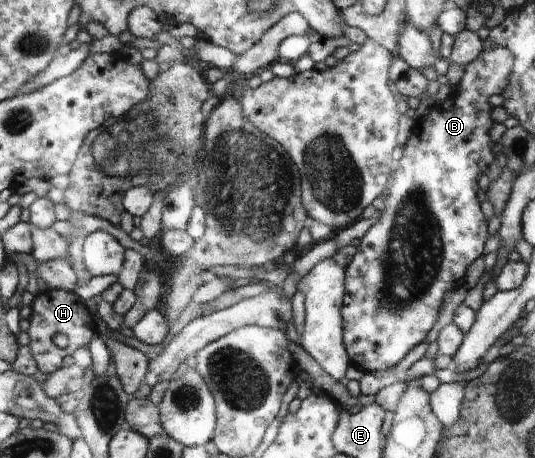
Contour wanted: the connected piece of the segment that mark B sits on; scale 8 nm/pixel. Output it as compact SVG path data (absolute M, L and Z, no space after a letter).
M502 46L483 50L470 64L465 66L459 86L459 94L453 93L445 101L433 104L430 112L417 120L414 130L403 146L402 157L396 162L394 178L386 192L386 208L380 213L378 222L375 222L372 228L360 239L360 246L357 247L352 262L345 268L345 291L342 303L344 346L352 365L359 371L361 368L364 368L366 373L372 372L372 370L390 369L394 364L398 364L416 344L420 344L426 338L426 332L430 332L434 328L434 324L438 320L438 312L442 308L444 296L448 292L454 292L456 288L460 288L460 282L464 282L466 270L468 270L468 264L472 264L478 256L484 254L482 250L484 250L484 242L488 238L488 224L486 224L486 218L480 210L479 198L481 193L476 180L484 170L502 170L495 161L496 154L492 153L493 142L490 140L489 130L495 122L491 118L493 106L489 102L492 95L501 95L505 88L509 86L514 63L515 57L509 48Z

